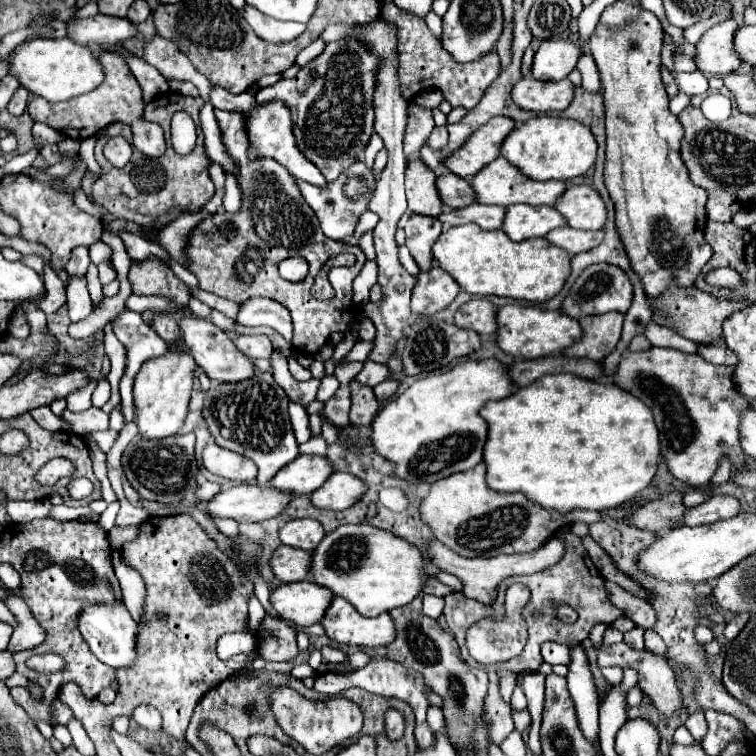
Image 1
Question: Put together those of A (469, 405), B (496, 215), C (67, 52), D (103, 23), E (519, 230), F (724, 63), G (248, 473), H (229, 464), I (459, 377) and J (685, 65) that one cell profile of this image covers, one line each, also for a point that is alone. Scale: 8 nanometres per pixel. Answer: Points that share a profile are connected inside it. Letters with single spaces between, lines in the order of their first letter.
A I
B
C
D
E
F
G H
J

